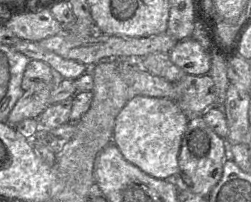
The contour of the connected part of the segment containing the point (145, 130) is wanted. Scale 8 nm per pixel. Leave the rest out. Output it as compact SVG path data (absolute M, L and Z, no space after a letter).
M138 95L116 117L113 143L128 162L154 178L165 180L178 173L178 157L188 119L173 100Z

